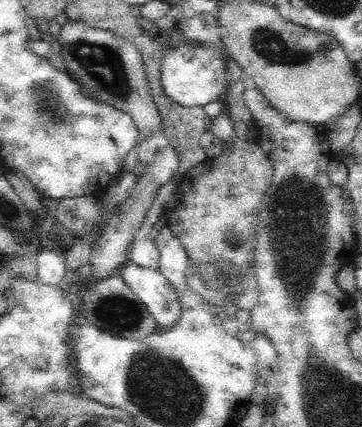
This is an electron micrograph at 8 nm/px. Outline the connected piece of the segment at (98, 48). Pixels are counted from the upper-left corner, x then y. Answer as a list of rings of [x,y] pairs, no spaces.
[[[67,20],[55,37],[54,45],[65,62],[66,72],[81,86],[86,96],[128,113],[139,133],[146,131],[149,135],[160,127],[162,119],[150,94],[145,64],[131,40],[114,31],[94,28],[84,21]]]

